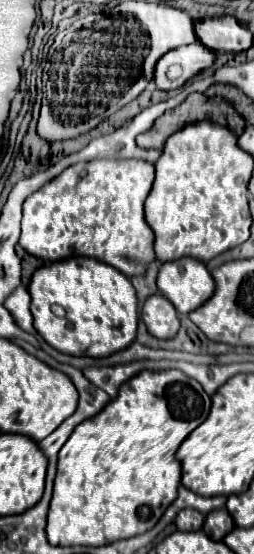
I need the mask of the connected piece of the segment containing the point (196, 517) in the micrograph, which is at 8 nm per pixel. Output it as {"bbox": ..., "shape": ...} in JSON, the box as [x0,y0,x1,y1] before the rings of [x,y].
{"bbox":[175,508,205,532],"shape":[[[185,508],[185,510],[181,510],[181,512],[177,514],[175,524],[177,524],[177,528],[179,528],[181,532],[189,532],[189,530],[201,530],[203,520],[205,520],[205,518],[203,518],[201,512],[191,510],[191,508]]]}

